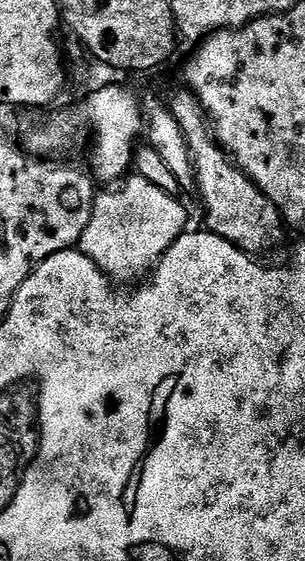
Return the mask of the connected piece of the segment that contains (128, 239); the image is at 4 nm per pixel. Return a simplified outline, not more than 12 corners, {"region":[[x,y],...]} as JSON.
{"region":[[139,175],[101,192],[82,251],[113,282],[155,267],[189,228]]}

